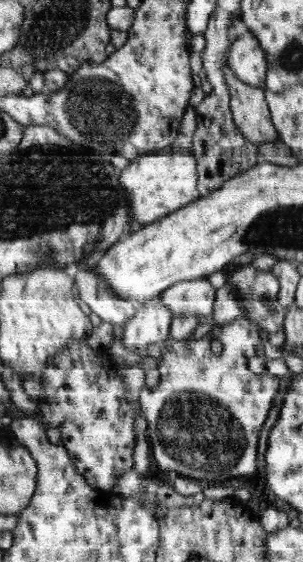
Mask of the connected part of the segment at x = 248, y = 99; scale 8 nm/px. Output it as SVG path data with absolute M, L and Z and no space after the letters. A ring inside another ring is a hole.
M229 55L225 57L225 75L229 85L229 95L233 103L235 125L243 131L245 139L253 145L273 143L277 139L277 131L273 127L269 105L265 99L265 91L259 87L251 87L245 83L229 65Z

